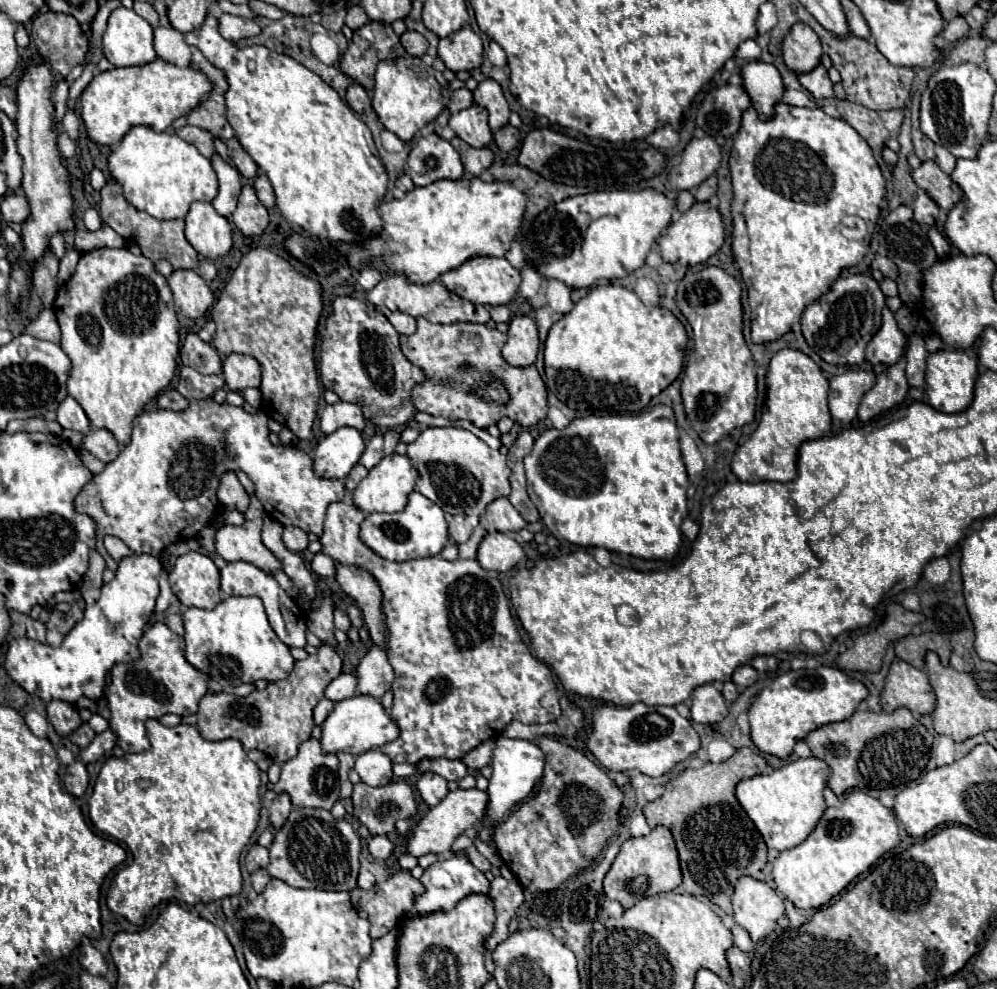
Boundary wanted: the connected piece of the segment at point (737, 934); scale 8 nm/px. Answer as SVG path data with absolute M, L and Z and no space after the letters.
M734 927L732 929L732 933L734 933L734 945L736 947L740 947L744 953L748 953L748 951L752 951L754 949L754 943L752 943L752 939L750 939L750 935L742 929L742 927Z

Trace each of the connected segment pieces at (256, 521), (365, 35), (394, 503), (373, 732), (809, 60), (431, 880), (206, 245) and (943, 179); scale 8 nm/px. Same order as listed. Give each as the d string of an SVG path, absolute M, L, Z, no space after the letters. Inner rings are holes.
M252 495L252 505L246 515L244 525L224 525L216 531L216 553L226 561L246 561L262 571L280 571L280 561L264 547L260 539L264 507L256 495Z
M368 21L362 29L354 31L354 39L348 43L338 67L344 71L344 75L372 93L376 65L382 60L398 59L404 53L406 51L400 45L398 35L388 23Z
M386 455L382 461L370 469L370 473L358 483L358 487L352 493L352 503L364 511L364 513L400 513L406 507L408 495L414 491L414 481L418 473L412 467L410 459L406 455Z
M356 695L356 697L350 697L350 699L336 703L334 711L322 723L320 743L322 743L322 751L326 755L338 753L338 751L348 751L352 755L360 755L364 751L382 747L384 743L390 743L396 737L398 737L398 727L388 717L388 713L380 705L380 701L372 699L368 695Z
M804 23L792 25L782 43L782 57L790 71L796 75L812 71L820 63L822 47L818 35Z
M458 851L450 859L442 859L442 861L432 863L428 869L424 869L424 875L420 877L420 881L426 887L426 891L414 899L414 905L408 911L408 917L424 917L424 915L430 915L436 911L450 911L466 895L488 893L488 889L490 889L490 881L484 877L484 873L480 869L476 869L470 863L466 851Z
M192 203L186 215L186 239L208 259L226 255L232 249L232 227L216 213L212 203Z
M924 161L918 169L914 169L912 179L940 209L948 211L962 199L962 189L944 171L940 171L934 161Z

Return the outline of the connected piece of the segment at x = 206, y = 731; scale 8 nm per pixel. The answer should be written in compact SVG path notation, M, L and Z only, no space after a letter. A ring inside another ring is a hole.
M320 645L314 655L308 655L304 661L296 661L292 673L286 679L270 683L262 691L254 691L246 697L238 697L234 693L206 693L200 699L198 709L198 729L200 735L208 741L222 741L222 739L238 739L246 751L258 749L278 765L292 759L298 751L298 745L304 739L310 739L314 729L312 709L320 699L324 699L326 685L340 675L342 661L338 653L330 645Z

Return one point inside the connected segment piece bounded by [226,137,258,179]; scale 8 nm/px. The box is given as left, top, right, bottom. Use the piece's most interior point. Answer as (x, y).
(244, 163)

